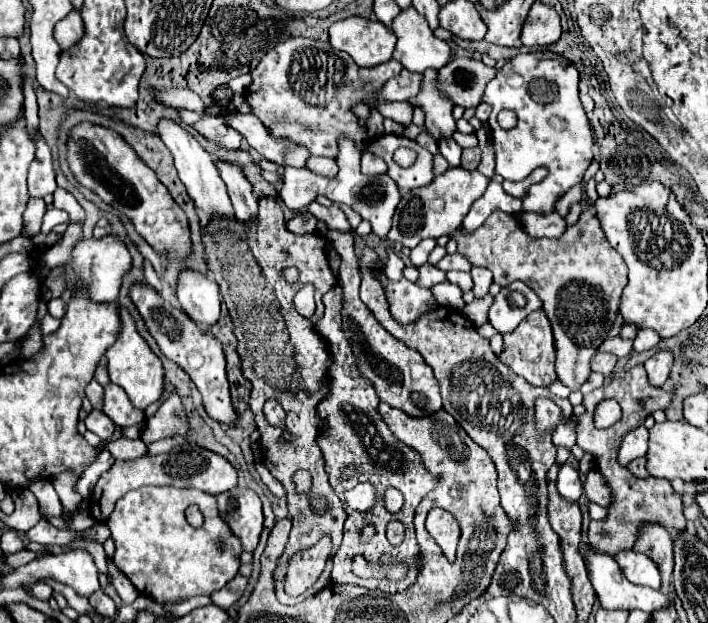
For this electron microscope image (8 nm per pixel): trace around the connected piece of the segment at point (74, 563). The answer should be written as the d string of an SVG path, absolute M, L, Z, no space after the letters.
M71 550L63 554L47 554L33 564L17 568L11 574L3 574L3 588L19 588L23 584L31 586L41 578L53 578L71 586L79 596L89 598L97 592L99 586L99 570L93 564L93 558L87 550Z

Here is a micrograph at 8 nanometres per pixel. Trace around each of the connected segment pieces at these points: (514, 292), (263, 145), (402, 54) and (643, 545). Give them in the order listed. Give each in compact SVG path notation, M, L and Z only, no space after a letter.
M513 282L501 288L501 292L495 296L493 306L489 308L489 324L499 334L507 334L513 332L519 322L537 308L541 308L537 294L533 294L527 284Z
M235 114L229 118L229 124L245 136L251 148L279 166L305 168L307 160L311 158L311 152L303 144L297 144L289 138L271 136L269 128L255 114Z
M415 8L401 12L393 20L391 30L397 36L393 58L399 60L407 70L423 74L429 68L441 70L449 62L449 44L433 36L429 26L425 24L425 18L417 14Z
M645 524L645 528L641 528L641 536L633 546L633 550L649 556L657 564L665 592L665 588L671 584L671 574L673 574L673 534L667 528Z

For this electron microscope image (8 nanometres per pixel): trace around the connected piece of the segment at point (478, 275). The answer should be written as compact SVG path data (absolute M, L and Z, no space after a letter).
M473 266L473 268L471 268L471 276L473 276L473 282L475 282L475 286L473 286L475 298L483 298L483 296L487 294L491 282L493 282L493 274L491 274L487 268L477 268L477 266Z

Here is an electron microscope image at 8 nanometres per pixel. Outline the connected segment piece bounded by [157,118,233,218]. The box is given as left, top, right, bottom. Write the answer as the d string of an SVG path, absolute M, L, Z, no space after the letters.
M163 118L157 124L157 132L163 140L163 144L171 150L173 158L175 158L175 168L179 172L179 180L185 184L187 194L193 198L195 206L203 212L203 218L211 218L213 214L221 214L221 216L233 216L233 206L227 194L227 188L211 160L211 156L201 148L201 144L195 140L193 134L189 134L183 126L179 126L179 122Z

